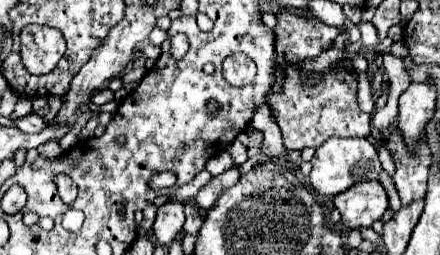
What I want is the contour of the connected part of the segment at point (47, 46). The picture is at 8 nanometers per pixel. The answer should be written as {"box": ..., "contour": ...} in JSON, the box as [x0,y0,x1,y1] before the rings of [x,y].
{"box":[20,25,66,73],"contour":[[[26,25],[20,33],[21,59],[28,73],[50,73],[66,51],[66,41],[58,29]]]}

